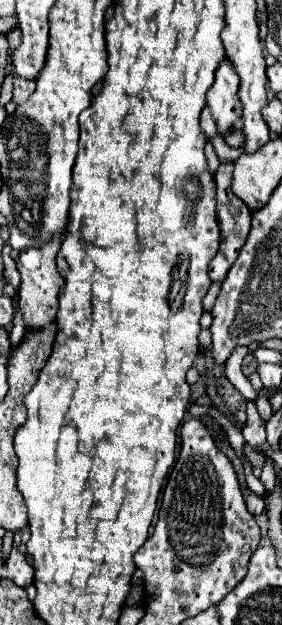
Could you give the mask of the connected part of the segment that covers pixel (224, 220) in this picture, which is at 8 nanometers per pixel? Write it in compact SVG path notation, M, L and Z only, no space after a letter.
M233 163L219 165L219 169L215 173L215 183L217 183L217 219L219 219L219 227L221 227L221 247L209 265L209 277L213 281L225 279L227 271L235 263L235 259L249 235L249 229L251 229L251 211L247 205L243 205L243 201L239 197L235 197L231 193L231 179L233 179Z

